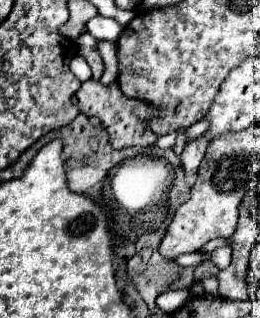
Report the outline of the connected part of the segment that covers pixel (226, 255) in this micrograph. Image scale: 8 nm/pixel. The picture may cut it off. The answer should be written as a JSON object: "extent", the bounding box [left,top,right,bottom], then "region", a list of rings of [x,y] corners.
{"extent":[210,245,232,269],"region":[[[224,245],[224,247],[220,247],[220,249],[214,249],[214,251],[210,253],[210,257],[212,257],[212,261],[214,261],[220,269],[224,269],[224,267],[230,265],[230,253],[232,253],[232,249],[230,249],[228,245]]]}

